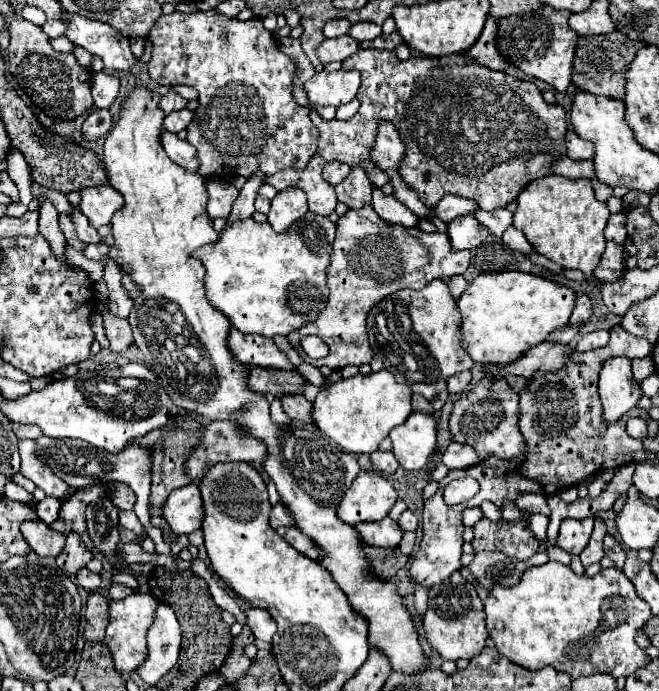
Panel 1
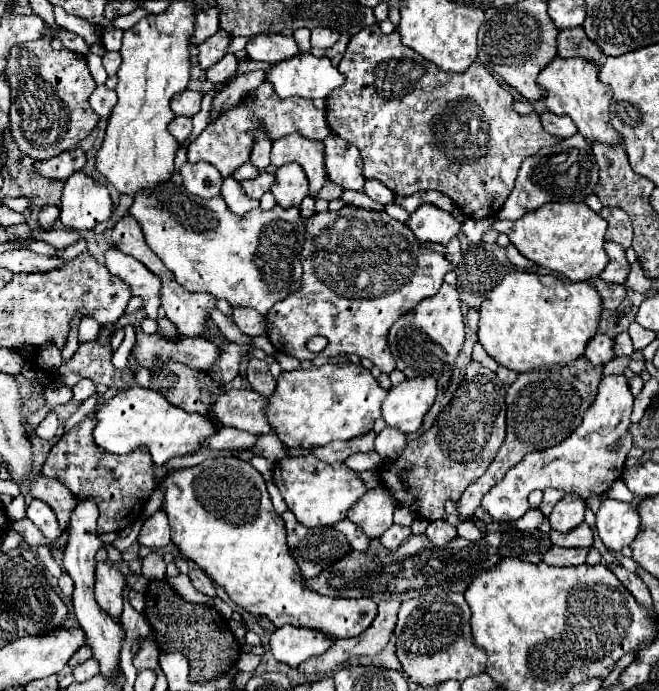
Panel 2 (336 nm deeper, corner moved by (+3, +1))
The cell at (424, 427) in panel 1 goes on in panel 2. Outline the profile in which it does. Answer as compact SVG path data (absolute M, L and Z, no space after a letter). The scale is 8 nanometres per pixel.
M412 378L388 390L382 402L382 418L388 426L398 428L406 436L420 430L426 412L436 400L434 378Z

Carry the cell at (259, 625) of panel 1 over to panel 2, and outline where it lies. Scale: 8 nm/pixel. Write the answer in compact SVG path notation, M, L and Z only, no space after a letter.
M282 626L274 630L270 638L272 656L288 666L298 666L312 656L320 656L332 644L334 640L322 632L296 626Z

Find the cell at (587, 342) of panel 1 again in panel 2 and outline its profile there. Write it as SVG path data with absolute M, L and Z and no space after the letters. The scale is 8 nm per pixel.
M626 332L618 334L618 336L614 338L614 354L616 354L616 356L630 356L632 352L634 352L634 346L632 346L630 336L628 336Z

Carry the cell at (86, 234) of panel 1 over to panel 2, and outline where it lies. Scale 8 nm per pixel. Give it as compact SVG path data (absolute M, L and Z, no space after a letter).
M108 248L104 252L104 264L108 268L108 272L120 280L124 280L134 296L140 296L144 302L144 310L146 314L156 320L158 316L158 308L160 308L160 300L158 300L158 292L160 292L160 278L156 274L152 274L144 264L140 264L136 258L130 258L128 254L116 250L116 248Z

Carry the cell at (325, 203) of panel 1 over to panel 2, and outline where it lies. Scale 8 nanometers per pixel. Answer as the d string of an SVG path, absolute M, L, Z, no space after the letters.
M290 134L272 142L272 164L284 166L296 162L308 176L310 196L316 198L318 190L328 182L328 172L324 166L324 144L316 140L308 140L300 134Z

